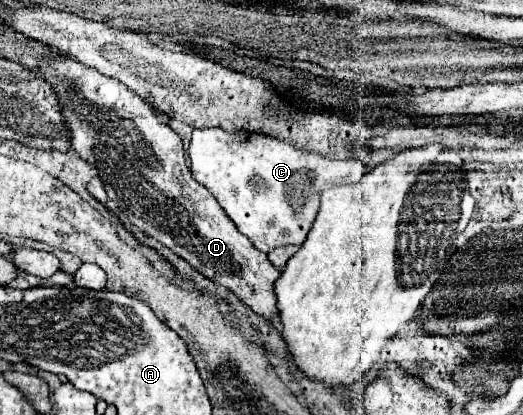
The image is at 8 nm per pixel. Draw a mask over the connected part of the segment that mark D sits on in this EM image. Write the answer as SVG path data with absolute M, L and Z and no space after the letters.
M70 56L46 60L34 74L54 88L70 132L70 146L96 166L108 198L118 204L128 220L272 322L278 316L274 282L280 270L270 264L266 254L256 252L254 244L236 230L216 204L216 198L192 178L184 164L182 138L168 124L162 124L138 94Z

